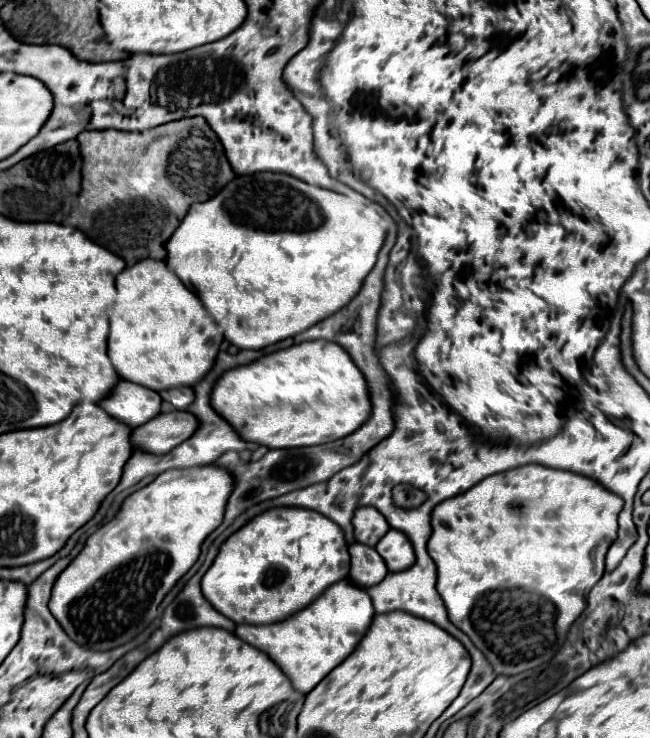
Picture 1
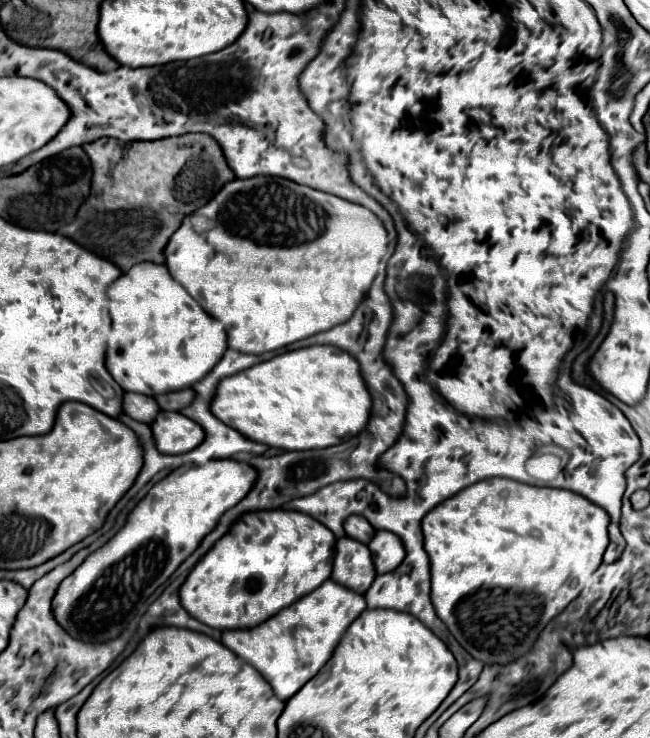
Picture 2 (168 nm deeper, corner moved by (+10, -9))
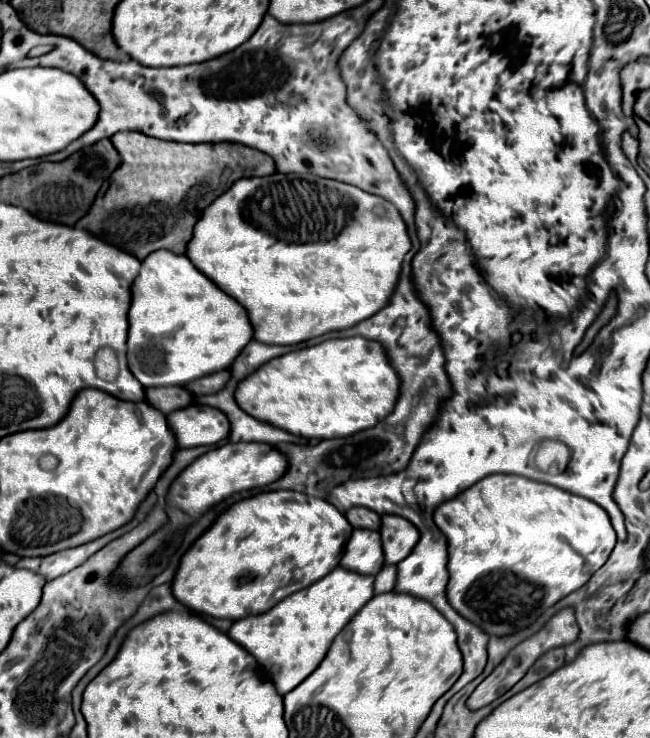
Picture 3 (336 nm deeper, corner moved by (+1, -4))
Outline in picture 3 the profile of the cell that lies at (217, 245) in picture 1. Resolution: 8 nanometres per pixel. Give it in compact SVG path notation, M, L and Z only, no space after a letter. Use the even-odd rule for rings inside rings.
M273 173L267 177L247 177L235 181L223 197L217 197L205 211L203 217L195 223L195 233L191 237L191 245L187 245L187 257L199 271L203 271L221 291L225 291L229 297L239 301L249 315L251 327L253 327L253 339L263 341L267 345L297 345L301 341L325 335L329 331L339 331L357 325L359 321L375 315L379 309L383 309L395 289L401 263L405 253L411 249L411 241L407 235L407 227L399 215L399 211L385 201L383 197L365 193L353 185L333 181L333 179L321 179L317 175L297 175L297 173Z

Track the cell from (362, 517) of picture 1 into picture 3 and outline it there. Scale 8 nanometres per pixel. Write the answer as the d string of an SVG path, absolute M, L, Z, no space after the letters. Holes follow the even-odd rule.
M353 507L345 513L347 521L353 525L353 527L361 527L361 529L371 529L371 531L377 531L379 525L381 525L381 517L367 509L367 507Z

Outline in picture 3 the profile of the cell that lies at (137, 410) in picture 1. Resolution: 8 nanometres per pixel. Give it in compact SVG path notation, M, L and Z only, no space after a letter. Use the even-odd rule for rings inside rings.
M163 387L163 389L145 389L145 401L155 407L157 411L163 411L165 415L175 411L175 409L183 409L187 405L191 405L193 395L189 391L185 391L183 387Z

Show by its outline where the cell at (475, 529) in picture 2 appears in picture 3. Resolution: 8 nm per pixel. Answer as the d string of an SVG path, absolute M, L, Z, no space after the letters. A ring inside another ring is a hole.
M489 475L481 481L477 481L475 485L471 485L469 489L465 489L463 493L459 493L457 497L441 503L435 513L433 513L435 525L443 531L443 535L447 537L447 545L449 545L449 583L447 583L447 601L451 603L451 607L465 617L467 621L471 621L473 625L477 625L483 633L493 635L493 637L507 637L513 633L519 633L519 629L527 629L529 625L533 625L537 621L537 617L541 617L549 607L553 607L557 601L561 601L563 597L567 597L569 593L573 593L575 589L583 587L589 577L595 573L595 569L603 567L607 557L611 555L615 543L617 543L617 535L615 529L611 525L611 519L607 515L607 511L599 505L595 505L593 501L585 499L585 497L577 497L569 491L563 491L555 485L547 485L547 483L537 483L519 475Z

